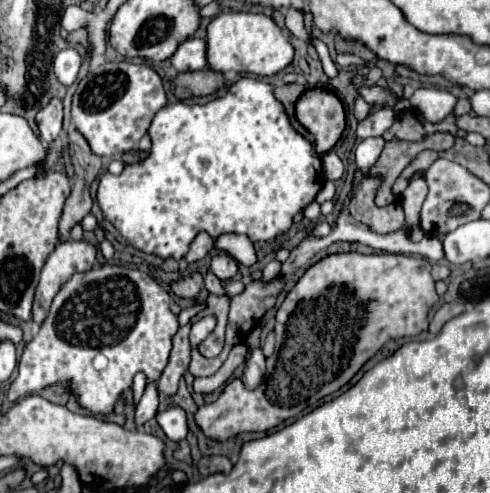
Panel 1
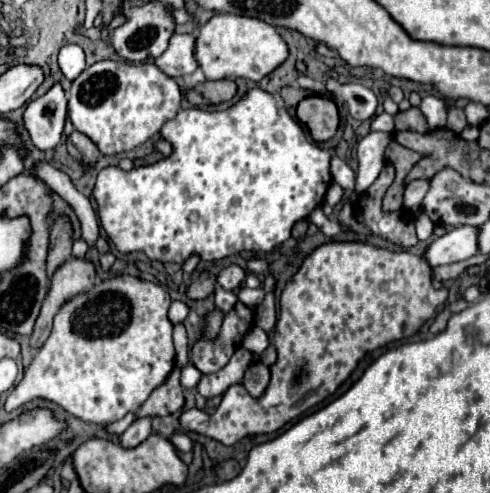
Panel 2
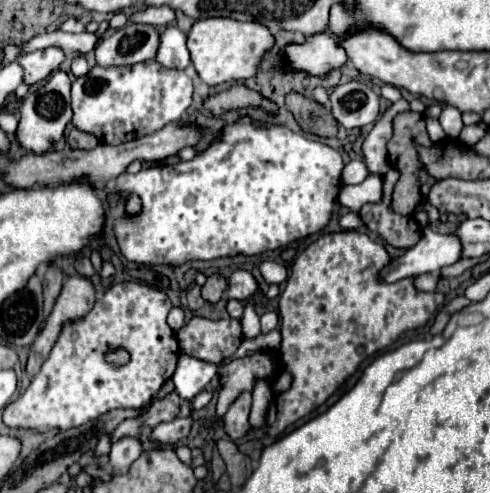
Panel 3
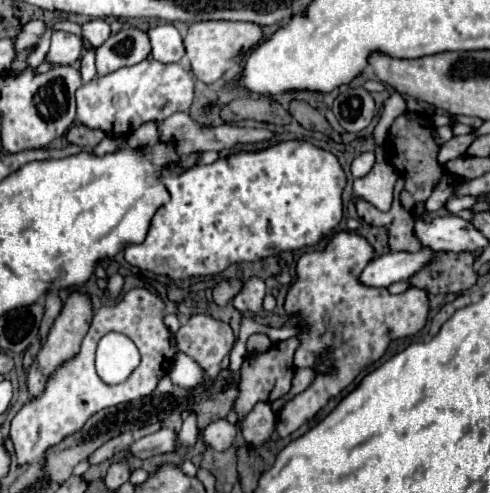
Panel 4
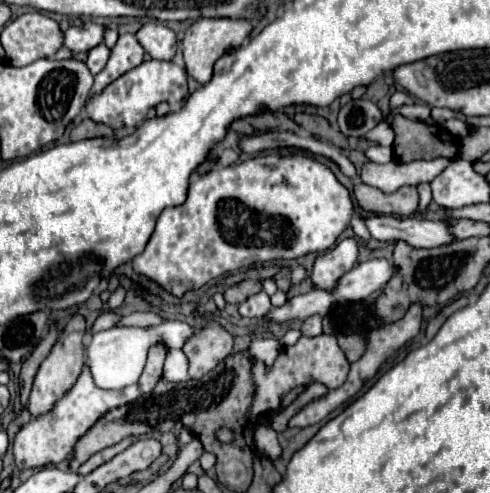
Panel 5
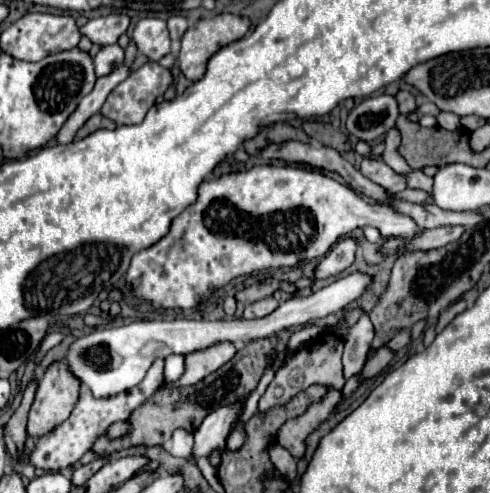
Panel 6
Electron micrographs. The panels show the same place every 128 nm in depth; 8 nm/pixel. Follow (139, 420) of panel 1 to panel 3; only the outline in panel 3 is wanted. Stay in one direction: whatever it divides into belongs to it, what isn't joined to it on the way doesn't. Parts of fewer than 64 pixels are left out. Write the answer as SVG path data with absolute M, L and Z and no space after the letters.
M120 438L118 442L112 444L110 450L110 460L108 464L112 464L114 472L128 472L128 464L132 464L132 460L136 460L142 452L142 442L140 438Z

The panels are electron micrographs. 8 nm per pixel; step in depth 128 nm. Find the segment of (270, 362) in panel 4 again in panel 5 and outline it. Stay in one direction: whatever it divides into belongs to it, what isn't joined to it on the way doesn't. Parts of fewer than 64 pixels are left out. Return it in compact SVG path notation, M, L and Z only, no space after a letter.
M320 334L316 338L302 336L296 344L284 346L270 368L266 368L266 364L260 362L260 360L254 360L252 364L254 364L252 366L254 400L252 400L252 406L246 412L248 420L256 420L262 414L270 414L270 412L278 410L280 408L280 398L286 392L308 384L308 380L316 380L316 382L320 382L328 388L338 388L340 384L344 384L344 380L348 376L348 368L350 368L348 360L346 360L346 354L338 346L336 336L330 336L330 334Z

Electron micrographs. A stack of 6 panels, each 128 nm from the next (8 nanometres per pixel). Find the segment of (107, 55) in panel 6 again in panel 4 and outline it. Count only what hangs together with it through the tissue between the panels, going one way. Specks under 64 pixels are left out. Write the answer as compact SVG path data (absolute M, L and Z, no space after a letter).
M94 48L86 50L82 56L82 66L80 66L80 76L84 82L92 80L96 76L96 66L94 66Z

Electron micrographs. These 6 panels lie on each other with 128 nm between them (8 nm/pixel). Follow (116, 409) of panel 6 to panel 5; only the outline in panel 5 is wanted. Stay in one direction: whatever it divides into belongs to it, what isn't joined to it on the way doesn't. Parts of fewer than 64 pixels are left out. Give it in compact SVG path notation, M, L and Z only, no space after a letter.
M154 344L150 350L148 350L148 362L144 366L144 372L140 376L140 380L132 386L126 386L122 390L102 390L94 384L92 380L92 374L90 374L90 368L84 366L82 368L82 374L78 376L78 380L74 382L74 386L60 398L54 402L54 406L32 418L28 424L24 424L14 440L12 440L12 450L14 450L14 460L16 460L16 466L22 470L22 468L28 468L28 466L48 466L48 464L58 464L62 460L66 460L68 456L72 456L72 448L76 444L76 440L100 418L104 416L104 412L112 410L112 408L118 408L122 404L128 404L136 398L140 398L142 394L148 394L154 390L156 382L162 378L162 364L164 364L164 358L166 358L166 346L164 344Z

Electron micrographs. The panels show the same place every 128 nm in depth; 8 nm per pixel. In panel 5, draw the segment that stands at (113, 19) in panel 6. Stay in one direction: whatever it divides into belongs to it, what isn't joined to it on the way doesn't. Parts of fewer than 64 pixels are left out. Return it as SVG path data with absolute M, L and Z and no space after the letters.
M86 22L80 28L70 26L62 34L62 46L72 50L72 54L88 52L90 48L94 48L94 46L98 46L102 42L102 32L104 32L104 26L94 24L94 22Z

